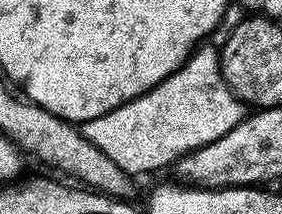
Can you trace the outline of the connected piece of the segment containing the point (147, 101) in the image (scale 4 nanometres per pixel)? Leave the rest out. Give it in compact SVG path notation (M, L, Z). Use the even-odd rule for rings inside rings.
M202 43L193 50L193 54L187 58L182 65L170 75L170 77L163 79L163 83L159 83L151 91L147 91L143 95L139 95L135 100L128 101L119 107L115 107L111 111L107 111L107 115L99 115L95 119L84 122L84 124L80 126L80 131L82 135L88 139L88 141L95 143L95 147L99 147L99 151L103 151L103 155L107 155L107 159L112 159L112 161L114 161L117 166L124 171L124 173L138 175L137 173L153 173L156 171L156 169L163 168L164 165L172 166L175 159L180 157L181 154L190 153L190 151L193 149L203 147L207 143L211 143L215 139L219 139L223 135L227 135L227 131L231 131L231 127L238 125L239 122L246 117L246 115L246 106L235 94L231 92L231 90L229 90L227 83L223 79L223 75L221 74L221 59L219 56L218 46L212 43Z

